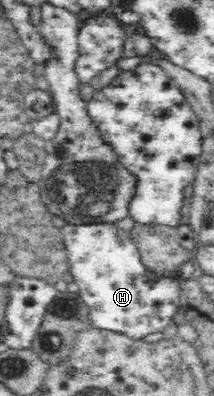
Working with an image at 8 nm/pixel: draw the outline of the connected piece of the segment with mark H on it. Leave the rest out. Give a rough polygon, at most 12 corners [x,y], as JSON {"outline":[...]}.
{"outline":[[60,228],[97,329],[141,340],[173,323],[170,274],[147,279],[128,231]]}

